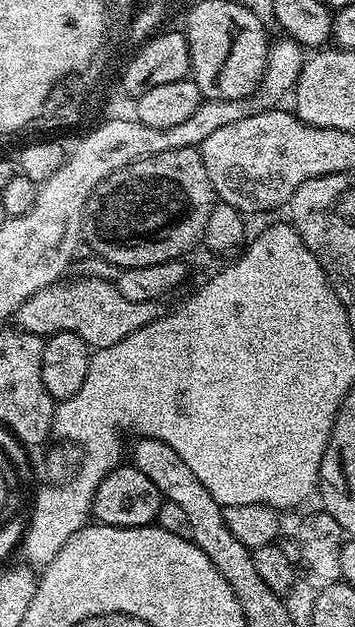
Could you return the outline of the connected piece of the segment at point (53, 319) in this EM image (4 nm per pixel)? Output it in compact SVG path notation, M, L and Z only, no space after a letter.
M73 278L70 282L65 281L53 282L28 298L16 312L16 325L22 330L42 336L58 334L64 330L75 332L75 336L82 338L94 351L99 351L111 348L111 344L119 344L119 340L151 324L167 310L165 302L161 300L125 300L113 280Z

